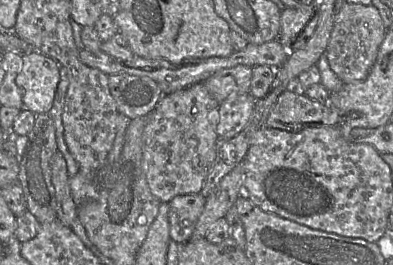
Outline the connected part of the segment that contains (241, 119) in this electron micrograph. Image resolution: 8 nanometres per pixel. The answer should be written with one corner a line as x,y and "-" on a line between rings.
251,93
230,96
219,104
217,134
230,139
239,134
253,115
256,99

